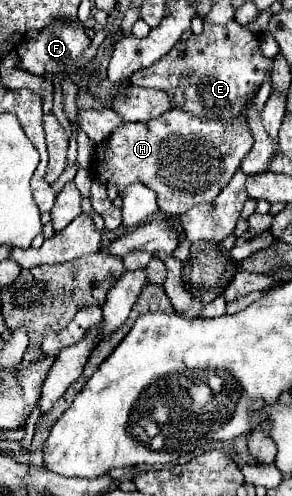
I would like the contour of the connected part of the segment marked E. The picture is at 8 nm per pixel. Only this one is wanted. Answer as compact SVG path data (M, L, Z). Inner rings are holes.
M203 19L201 35L189 37L187 41L175 45L173 51L169 51L169 55L165 55L165 59L159 59L151 67L137 71L137 75L131 77L131 85L165 91L173 97L177 107L183 111L189 111L195 115L205 115L207 119L227 121L227 119L241 115L249 95L253 95L261 87L267 73L269 73L269 61L261 55L257 35L253 35L247 27L241 27L237 21L229 21L223 27L217 27L211 21Z

